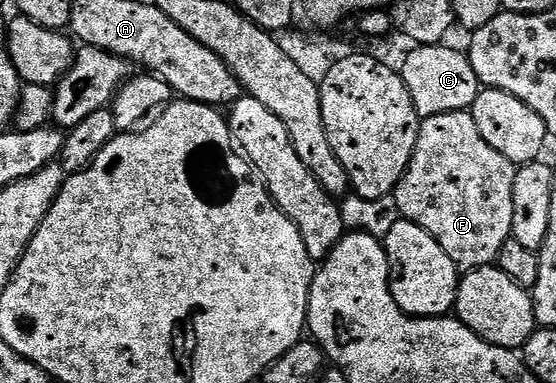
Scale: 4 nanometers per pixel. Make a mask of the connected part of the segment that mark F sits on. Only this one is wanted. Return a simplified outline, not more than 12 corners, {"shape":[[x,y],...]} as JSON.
{"shape":[[424,117],[394,197],[460,270],[512,237],[516,168]]}

